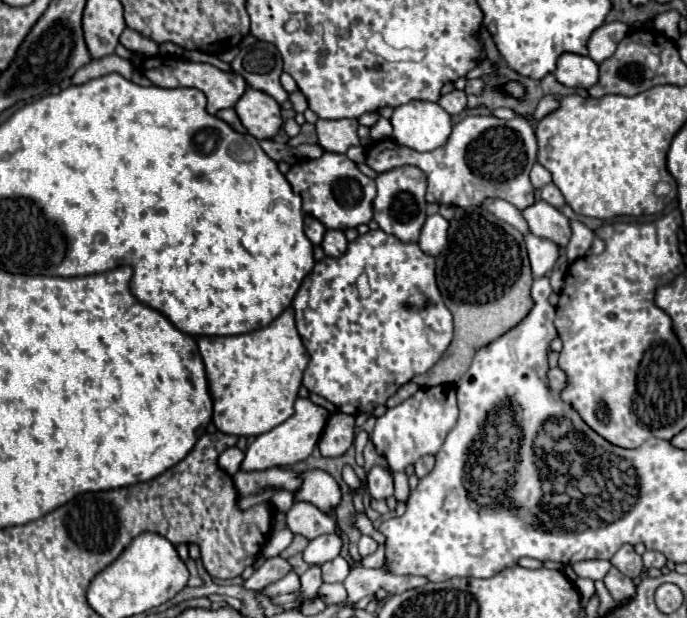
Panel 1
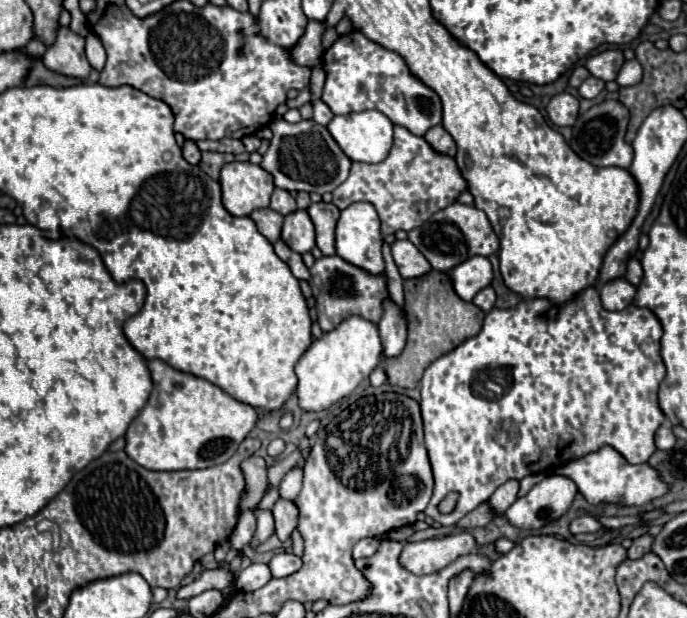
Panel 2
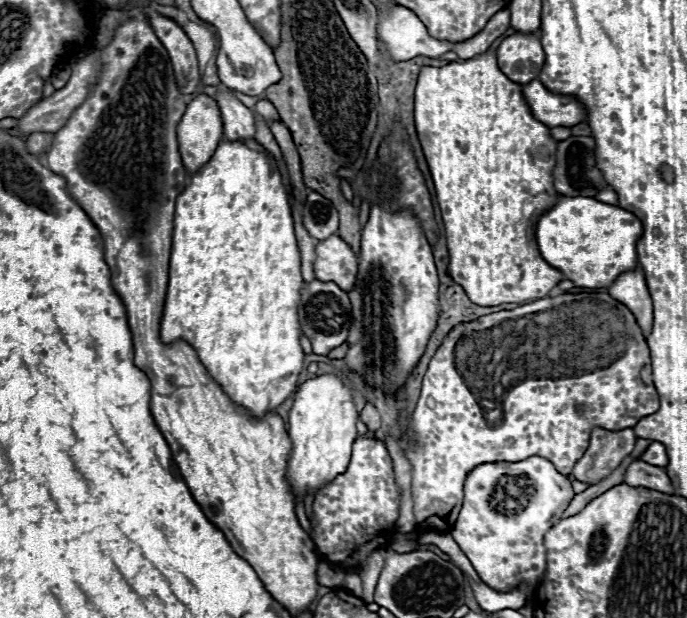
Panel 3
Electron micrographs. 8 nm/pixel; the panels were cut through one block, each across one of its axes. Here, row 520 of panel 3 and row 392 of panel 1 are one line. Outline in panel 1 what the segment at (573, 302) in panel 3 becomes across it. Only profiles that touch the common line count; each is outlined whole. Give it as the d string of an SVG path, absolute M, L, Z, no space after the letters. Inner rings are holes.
M442 384L434 388L420 388L414 396L404 400L402 404L388 408L384 416L376 420L372 442L376 452L388 460L388 468L392 472L402 472L406 466L414 464L426 454L436 454L446 440L446 434L454 428L458 420L456 406L456 388L452 384Z

